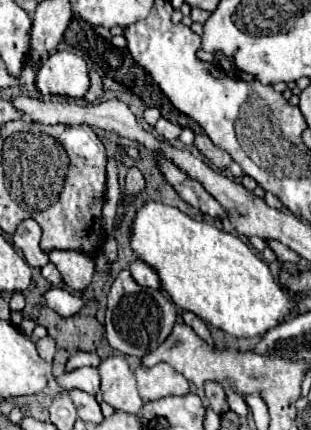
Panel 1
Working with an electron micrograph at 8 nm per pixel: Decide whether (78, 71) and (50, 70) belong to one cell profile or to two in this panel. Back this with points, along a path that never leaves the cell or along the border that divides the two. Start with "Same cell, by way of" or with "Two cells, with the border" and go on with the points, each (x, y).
Same cell, by way of (64, 67)

